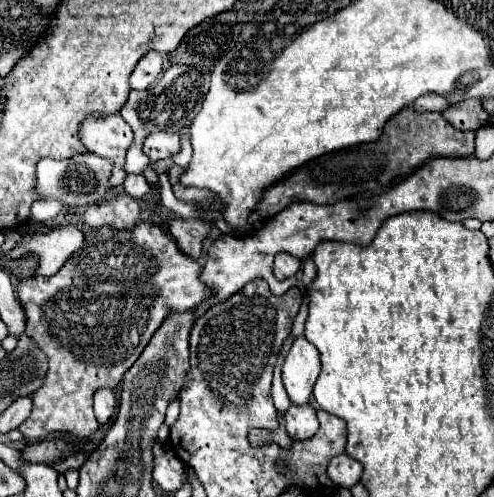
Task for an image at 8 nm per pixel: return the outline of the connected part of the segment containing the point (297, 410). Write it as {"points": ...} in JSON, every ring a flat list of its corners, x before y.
{"points":[[291,405,291,409,285,413,285,427,291,439,303,441,309,439,313,433,317,433,319,421,311,405,303,405,303,407]]}

